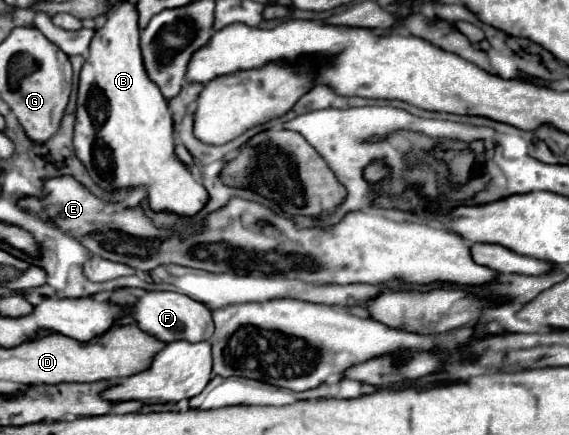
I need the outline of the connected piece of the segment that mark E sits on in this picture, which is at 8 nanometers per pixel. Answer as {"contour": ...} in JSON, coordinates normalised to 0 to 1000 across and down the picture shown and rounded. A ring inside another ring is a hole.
{"contour":[[[100,407],[79,416],[79,453],[62,457],[47,453],[33,462],[33,476],[76,508],[90,503],[111,536],[135,549],[142,563],[149,563],[163,586],[174,586],[192,600],[206,600],[216,609],[227,609],[244,623],[265,623],[279,609],[290,609],[293,600],[308,600],[311,609],[329,609],[343,618],[360,618],[371,628],[424,628],[424,632],[462,632],[462,637],[504,637],[504,641],[533,641],[550,651],[656,651],[670,655],[691,641],[708,641],[708,651],[719,655],[757,655],[757,651],[800,651],[800,655],[821,655],[821,660],[845,660],[877,637],[873,623],[838,609],[828,591],[828,568],[821,554],[786,526],[764,526],[740,513],[722,508],[691,508],[673,499],[659,485],[620,485],[606,494],[606,503],[585,522],[575,526],[525,526],[511,503],[483,494],[480,485],[466,480],[455,467],[431,462],[431,457],[406,457],[392,480],[381,490],[371,490],[364,499],[364,531],[339,545],[315,554],[301,531],[276,526],[248,485],[248,476],[223,476],[209,490],[181,490],[185,467],[160,448],[139,416],[128,407]]]}

